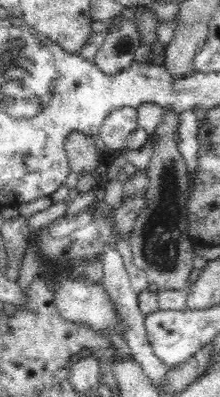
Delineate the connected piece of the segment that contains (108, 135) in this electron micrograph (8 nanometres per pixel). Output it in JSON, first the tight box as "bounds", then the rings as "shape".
{"bounds":[98,107,138,150],"shape":[[[123,107],[119,110],[113,110],[105,118],[98,132],[106,148],[125,150],[125,140],[138,127],[137,120],[138,113],[135,108]]]}

